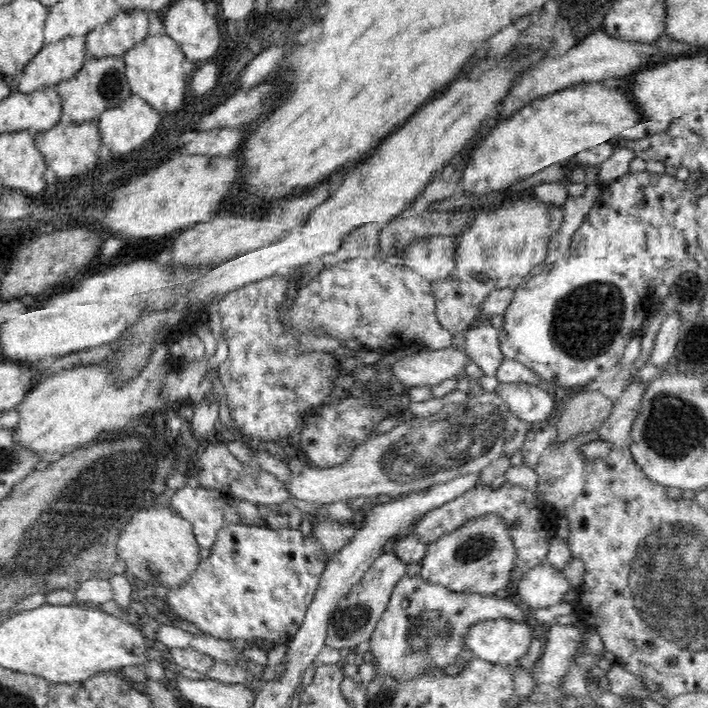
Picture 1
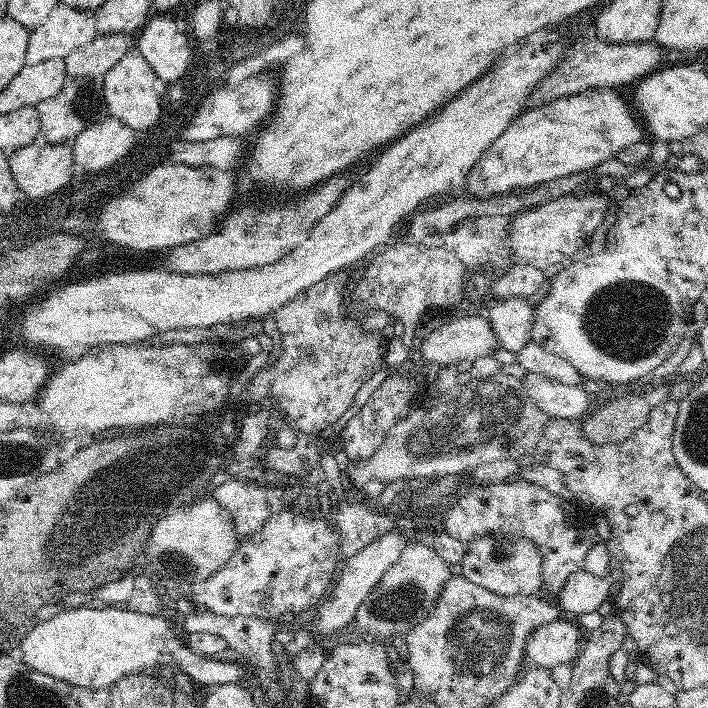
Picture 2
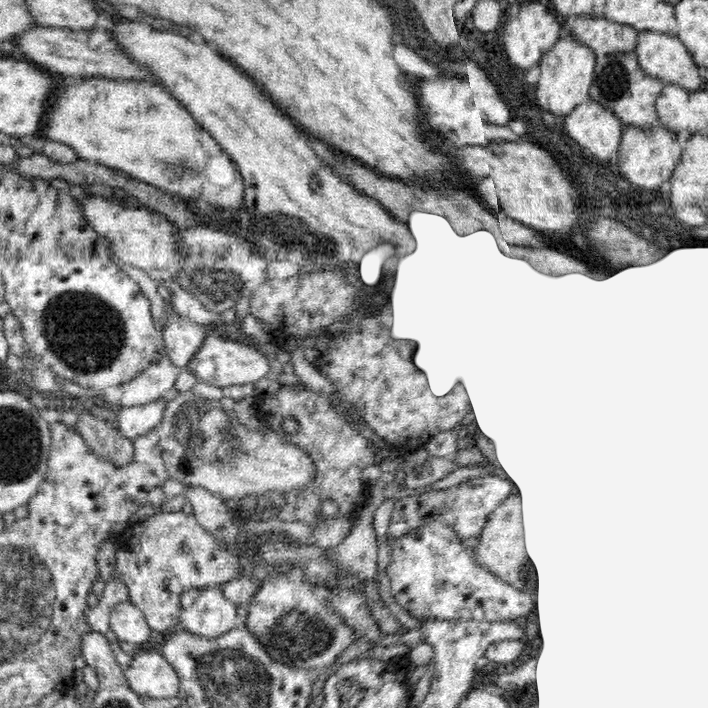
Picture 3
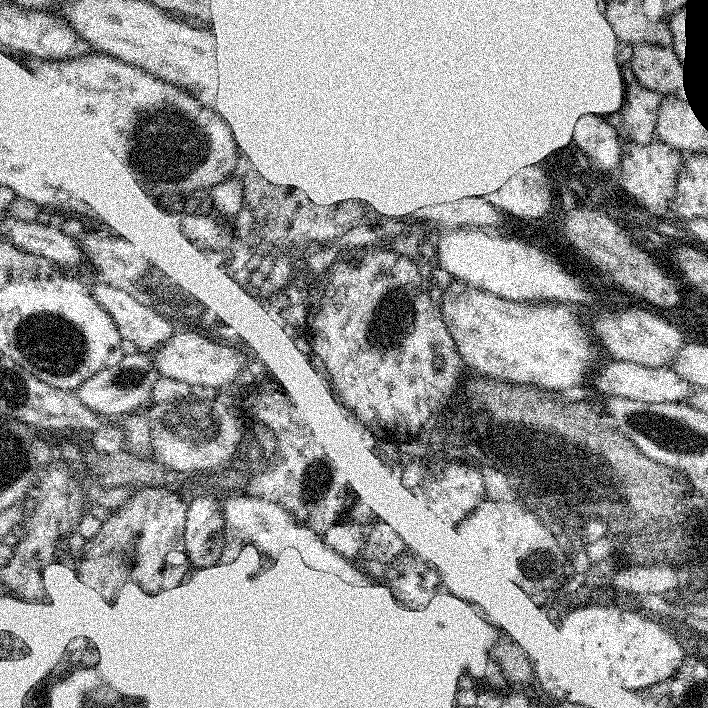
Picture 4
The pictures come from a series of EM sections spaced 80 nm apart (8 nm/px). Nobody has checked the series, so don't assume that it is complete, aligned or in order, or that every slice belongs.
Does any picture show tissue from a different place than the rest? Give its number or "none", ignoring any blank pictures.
none

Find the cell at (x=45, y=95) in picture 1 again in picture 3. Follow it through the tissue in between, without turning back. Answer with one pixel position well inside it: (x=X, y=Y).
(x=686, y=113)

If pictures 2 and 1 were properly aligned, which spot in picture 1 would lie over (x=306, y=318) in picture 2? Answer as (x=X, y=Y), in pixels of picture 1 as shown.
(x=251, y=317)

